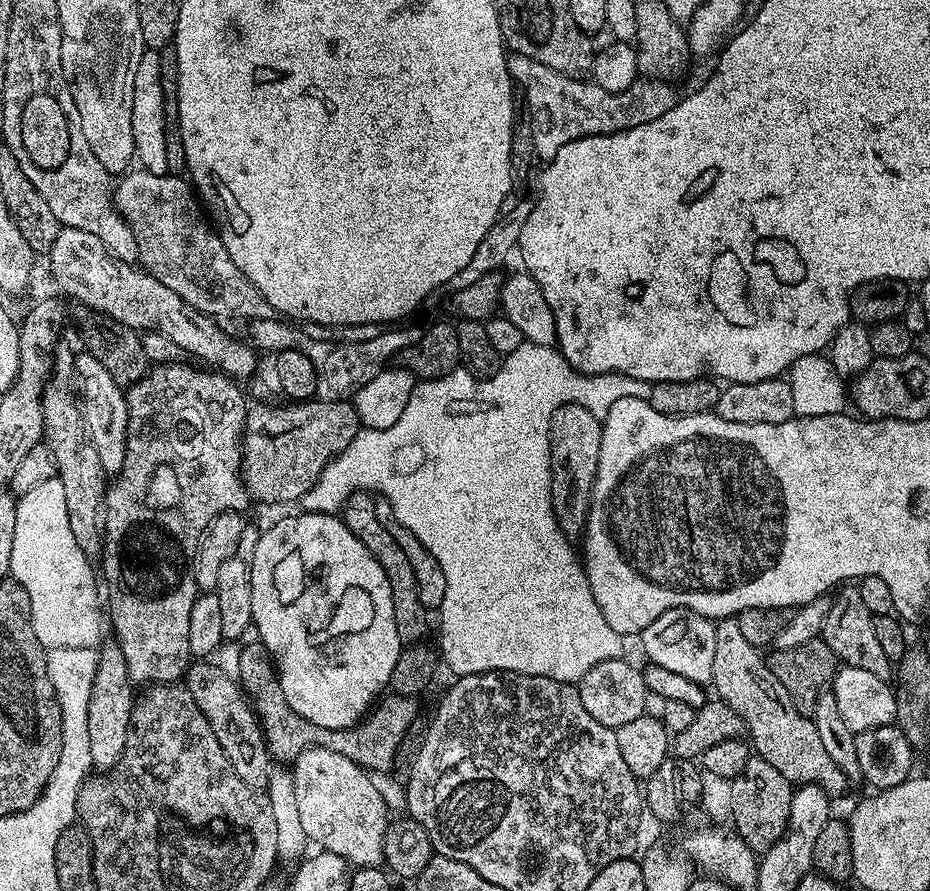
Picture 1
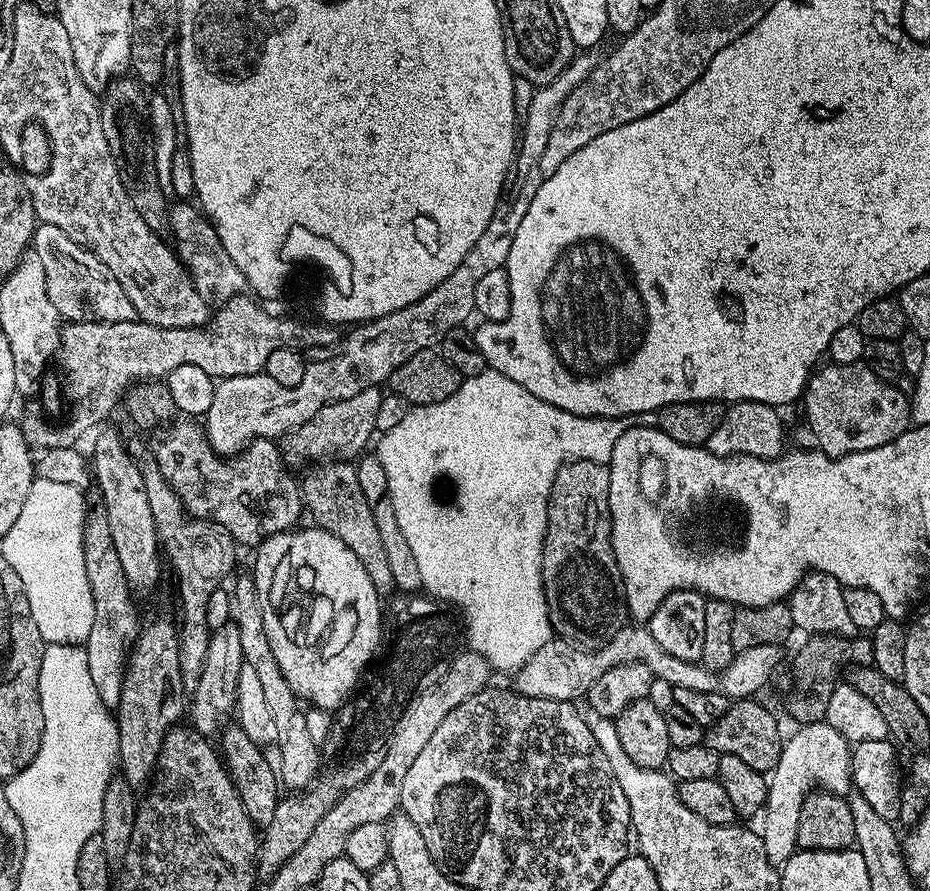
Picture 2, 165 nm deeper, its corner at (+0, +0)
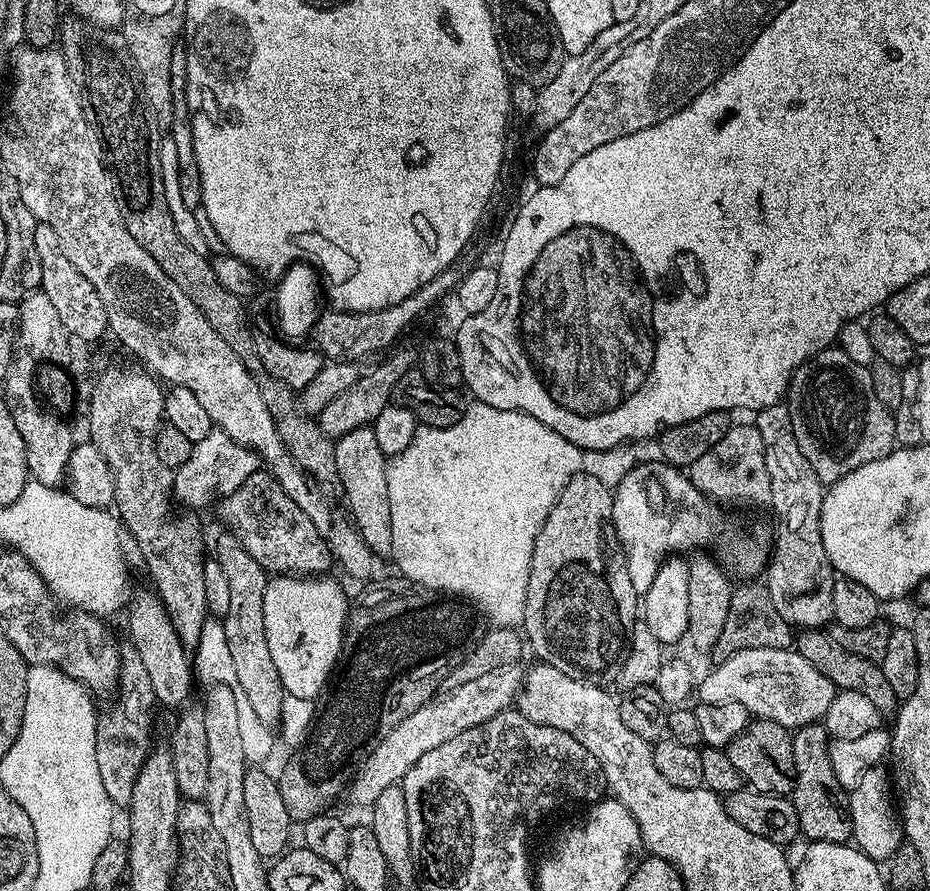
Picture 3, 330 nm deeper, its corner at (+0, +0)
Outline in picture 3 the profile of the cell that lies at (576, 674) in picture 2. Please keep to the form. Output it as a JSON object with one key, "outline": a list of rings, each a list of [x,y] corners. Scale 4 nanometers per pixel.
{"outline":[[[513,666],[502,670],[490,670],[490,674],[482,674],[482,678],[474,678],[474,682],[466,682],[462,686],[451,689],[439,698],[433,698],[414,710],[390,734],[382,738],[379,746],[356,769],[356,777],[352,779],[346,796],[349,796],[358,807],[371,809],[372,803],[391,784],[400,784],[404,776],[426,754],[426,750],[434,750],[434,746],[442,746],[442,742],[450,742],[450,738],[458,738],[462,730],[470,730],[482,722],[497,716],[499,712],[511,709],[522,687],[522,672]]]}

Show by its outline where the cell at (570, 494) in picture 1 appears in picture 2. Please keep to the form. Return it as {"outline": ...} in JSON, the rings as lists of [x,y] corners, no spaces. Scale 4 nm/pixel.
{"outline":[[[573,458],[565,462],[558,470],[558,474],[554,478],[552,493],[548,499],[548,521],[544,531],[544,553],[542,554],[544,597],[553,633],[573,645],[604,645],[630,620],[622,574],[618,570],[618,562],[614,558],[609,498],[608,464]]]}

